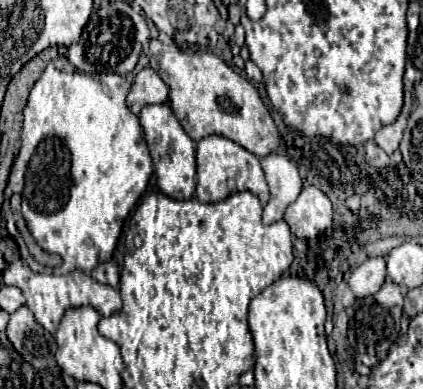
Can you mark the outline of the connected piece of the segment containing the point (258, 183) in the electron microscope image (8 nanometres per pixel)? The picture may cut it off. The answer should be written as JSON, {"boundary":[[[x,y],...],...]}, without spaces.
{"boundary":[[[206,136],[196,146],[196,189],[195,196],[200,202],[212,204],[228,198],[234,192],[248,190],[260,198],[262,204],[268,202],[268,184],[260,168],[260,160],[242,148],[240,144],[224,136]]]}

